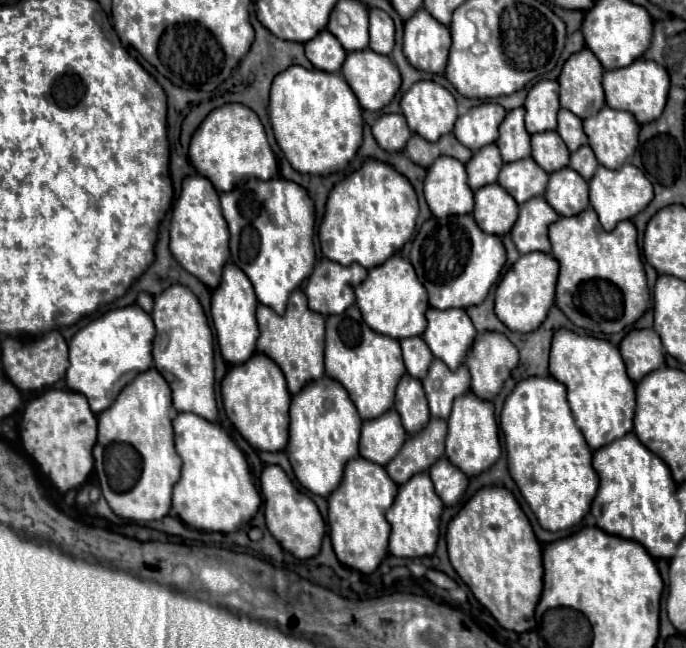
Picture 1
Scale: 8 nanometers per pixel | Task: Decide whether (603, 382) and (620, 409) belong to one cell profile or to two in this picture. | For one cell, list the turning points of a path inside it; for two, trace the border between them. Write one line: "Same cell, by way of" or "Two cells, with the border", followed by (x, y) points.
Same cell, by way of (606, 398)

